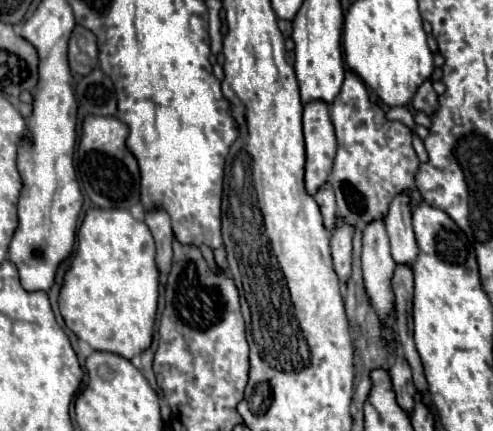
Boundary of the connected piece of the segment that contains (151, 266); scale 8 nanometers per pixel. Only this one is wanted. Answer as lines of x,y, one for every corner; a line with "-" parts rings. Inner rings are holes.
94,207
86,211
76,239
78,247
70,261
70,267
64,273
64,283
60,287
58,299
66,327
96,351
118,353
126,359
140,355
150,347
158,307
158,269
154,263
156,249
150,229
144,221
134,219
130,211
104,211
100,207

